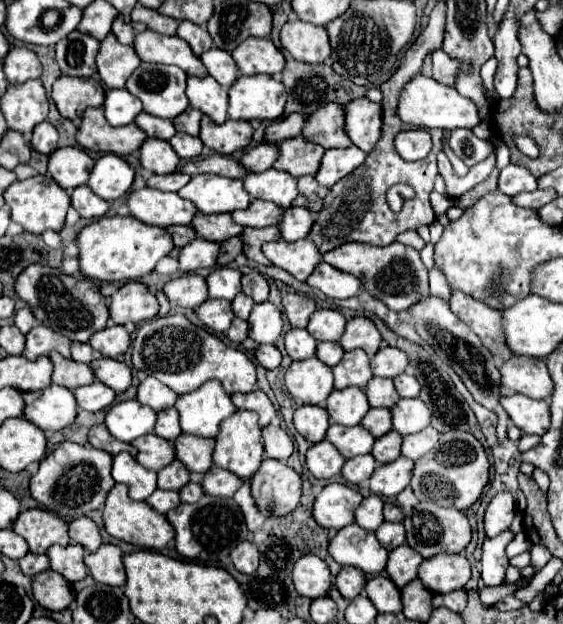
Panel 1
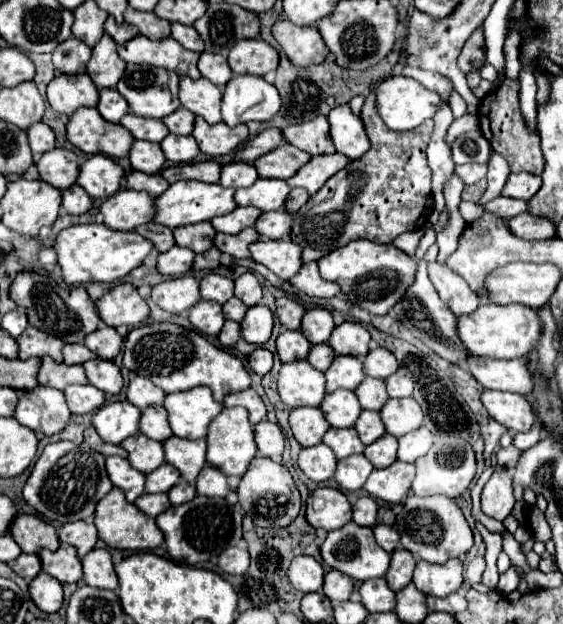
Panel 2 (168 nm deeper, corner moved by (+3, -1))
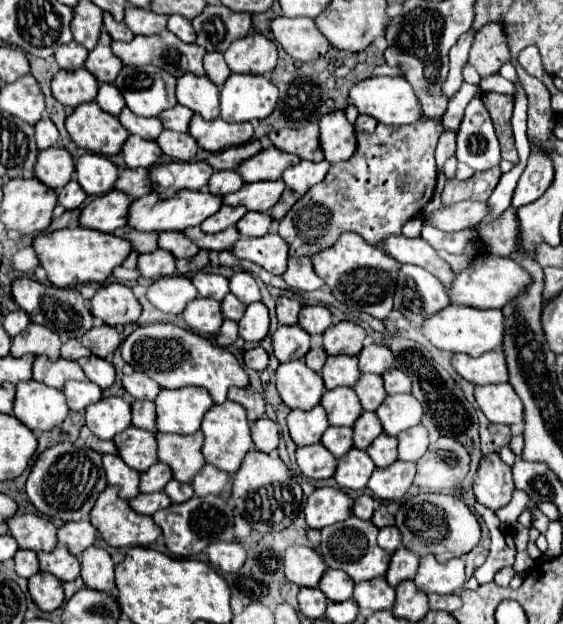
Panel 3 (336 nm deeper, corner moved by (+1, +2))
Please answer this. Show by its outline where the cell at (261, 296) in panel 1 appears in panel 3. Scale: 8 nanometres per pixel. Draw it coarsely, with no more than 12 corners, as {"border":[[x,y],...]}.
{"border":[[248,272],[230,278],[230,292],[244,304],[260,300],[258,284]]}

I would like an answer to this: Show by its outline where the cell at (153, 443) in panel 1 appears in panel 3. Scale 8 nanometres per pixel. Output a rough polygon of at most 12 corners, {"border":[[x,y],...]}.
{"border":[[130,426],[114,436],[118,456],[144,472],[156,458],[150,430]]}

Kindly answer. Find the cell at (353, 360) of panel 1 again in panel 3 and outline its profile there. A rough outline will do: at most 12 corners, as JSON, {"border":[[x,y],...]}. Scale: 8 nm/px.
{"border":[[328,356],[322,380],[328,390],[354,386],[356,356]]}

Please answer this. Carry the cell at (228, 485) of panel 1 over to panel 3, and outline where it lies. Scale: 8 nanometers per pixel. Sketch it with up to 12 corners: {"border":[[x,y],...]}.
{"border":[[206,464],[192,486],[198,496],[220,494],[228,474]]}

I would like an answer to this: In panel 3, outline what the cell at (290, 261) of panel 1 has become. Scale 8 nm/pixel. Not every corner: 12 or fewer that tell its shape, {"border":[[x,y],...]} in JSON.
{"border":[[278,234],[240,238],[230,252],[276,276],[288,246]]}

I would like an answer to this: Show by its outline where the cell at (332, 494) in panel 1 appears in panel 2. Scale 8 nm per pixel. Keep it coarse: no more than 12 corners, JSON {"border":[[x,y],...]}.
{"border":[[318,487],[306,501],[314,529],[340,529],[352,521],[342,491]]}

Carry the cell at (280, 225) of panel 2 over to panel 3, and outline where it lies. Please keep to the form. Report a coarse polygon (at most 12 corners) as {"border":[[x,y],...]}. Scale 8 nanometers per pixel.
{"border":[[246,212],[236,222],[240,236],[266,236],[270,214]]}

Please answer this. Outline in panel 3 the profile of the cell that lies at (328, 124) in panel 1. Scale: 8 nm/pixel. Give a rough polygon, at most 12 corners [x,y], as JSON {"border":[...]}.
{"border":[[318,126],[276,130],[268,140],[300,160],[320,162]]}

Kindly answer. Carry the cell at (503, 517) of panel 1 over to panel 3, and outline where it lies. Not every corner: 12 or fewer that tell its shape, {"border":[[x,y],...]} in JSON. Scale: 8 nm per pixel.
{"border":[[484,454],[472,490],[490,510],[514,492],[512,468],[498,454]]}

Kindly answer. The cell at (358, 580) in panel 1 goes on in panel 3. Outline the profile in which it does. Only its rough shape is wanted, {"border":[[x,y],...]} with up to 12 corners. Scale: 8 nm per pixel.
{"border":[[328,568],[320,590],[330,602],[352,598],[354,582],[344,570]]}

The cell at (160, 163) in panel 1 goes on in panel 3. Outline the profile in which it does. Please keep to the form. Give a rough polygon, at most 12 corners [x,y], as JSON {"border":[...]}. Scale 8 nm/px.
{"border":[[128,136],[122,158],[128,168],[150,168],[162,156],[156,142]]}

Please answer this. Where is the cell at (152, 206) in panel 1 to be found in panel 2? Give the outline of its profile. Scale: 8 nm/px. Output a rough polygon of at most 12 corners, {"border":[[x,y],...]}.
{"border":[[120,189],[100,207],[104,225],[134,231],[154,221],[156,199]]}

